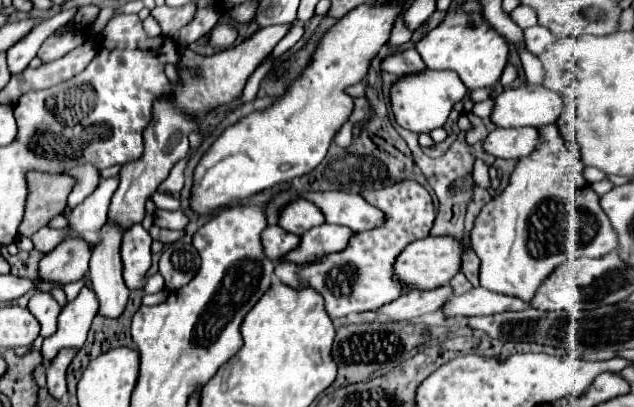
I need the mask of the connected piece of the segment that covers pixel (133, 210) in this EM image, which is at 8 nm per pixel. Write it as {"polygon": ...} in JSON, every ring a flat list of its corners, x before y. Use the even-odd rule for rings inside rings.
{"polygon":[[288,24,282,26,268,26,260,28,256,34,252,34,246,42,232,50,224,50,220,54,214,54,210,58,202,58,188,47,184,48,181,53,181,64,186,64,182,72,182,86,176,86,176,100,168,102,158,102,154,106,154,118,146,128,144,144,146,152,140,160,134,164,126,164,120,170,120,184,118,190,112,196,112,204,108,210,108,220,116,224,122,230,128,230,134,224,140,224,146,214,146,200,150,194,158,190,158,186,168,178,172,166,186,158,188,154,188,134,196,132,202,118,216,106,228,104,234,98,238,98,244,90,244,84,248,76,262,64,262,60,274,50,274,46,284,38,284,34,290,30]]}

